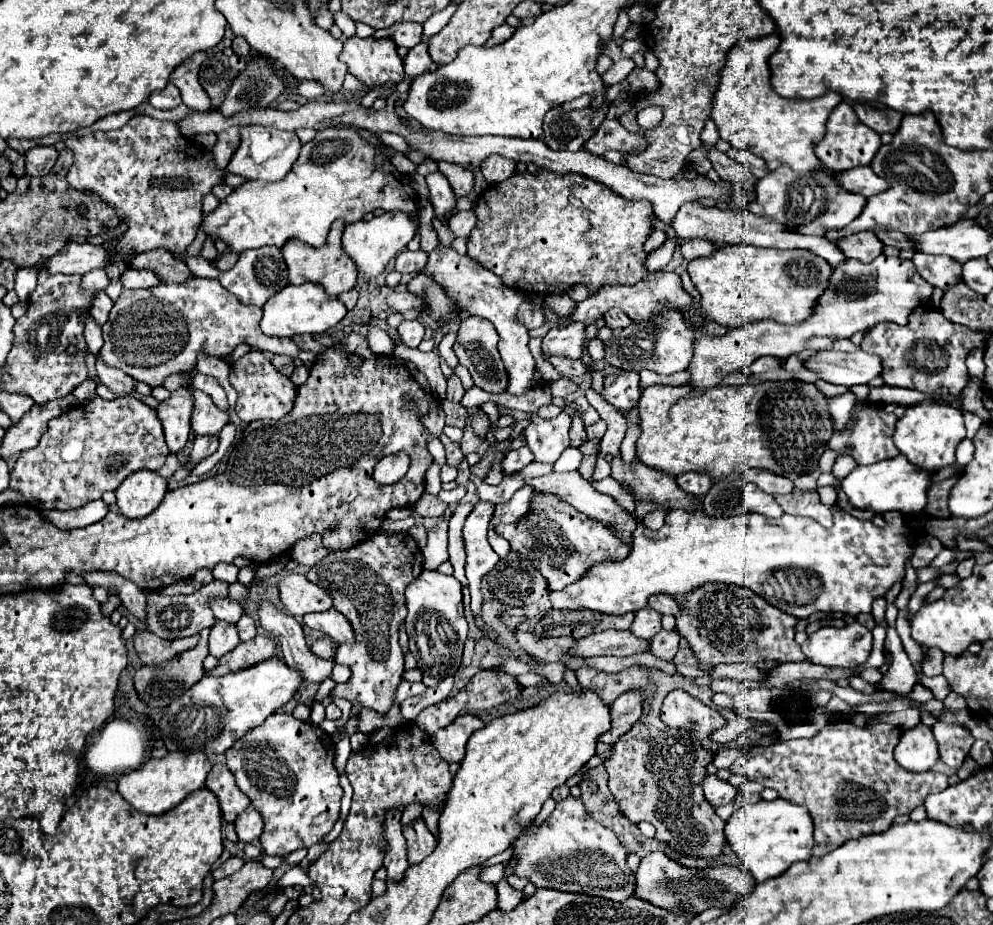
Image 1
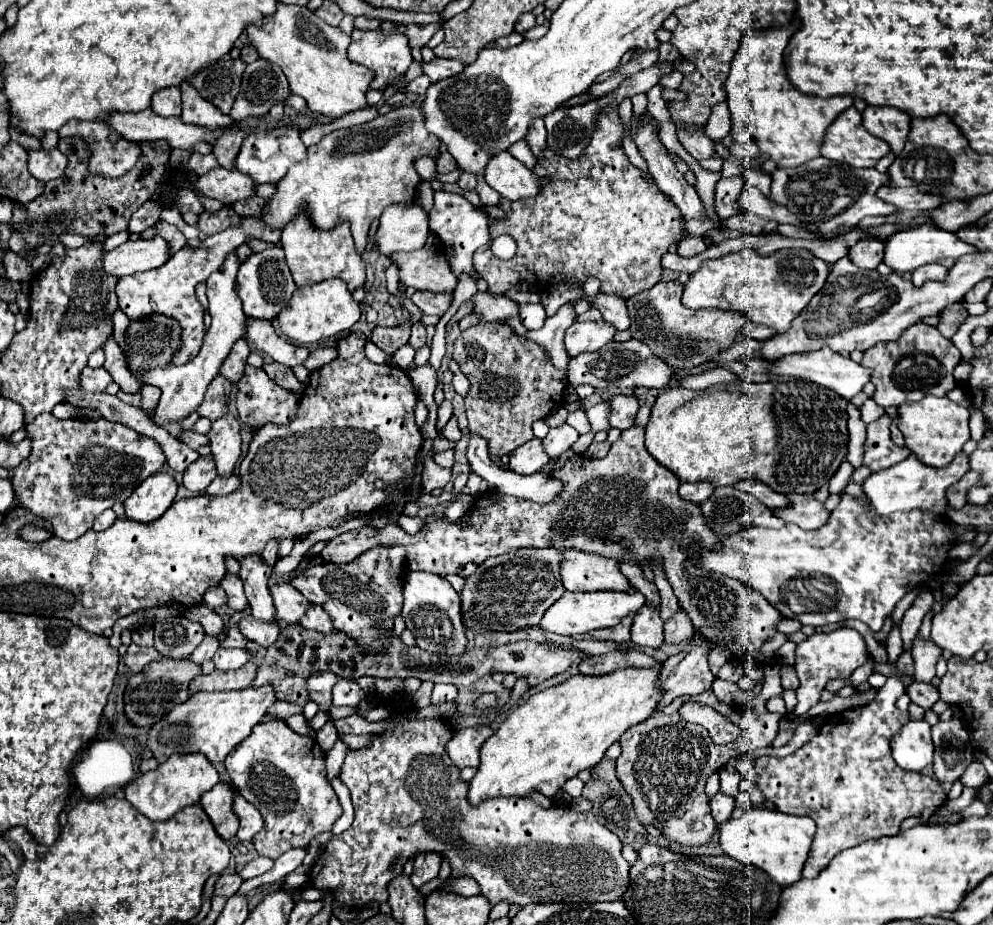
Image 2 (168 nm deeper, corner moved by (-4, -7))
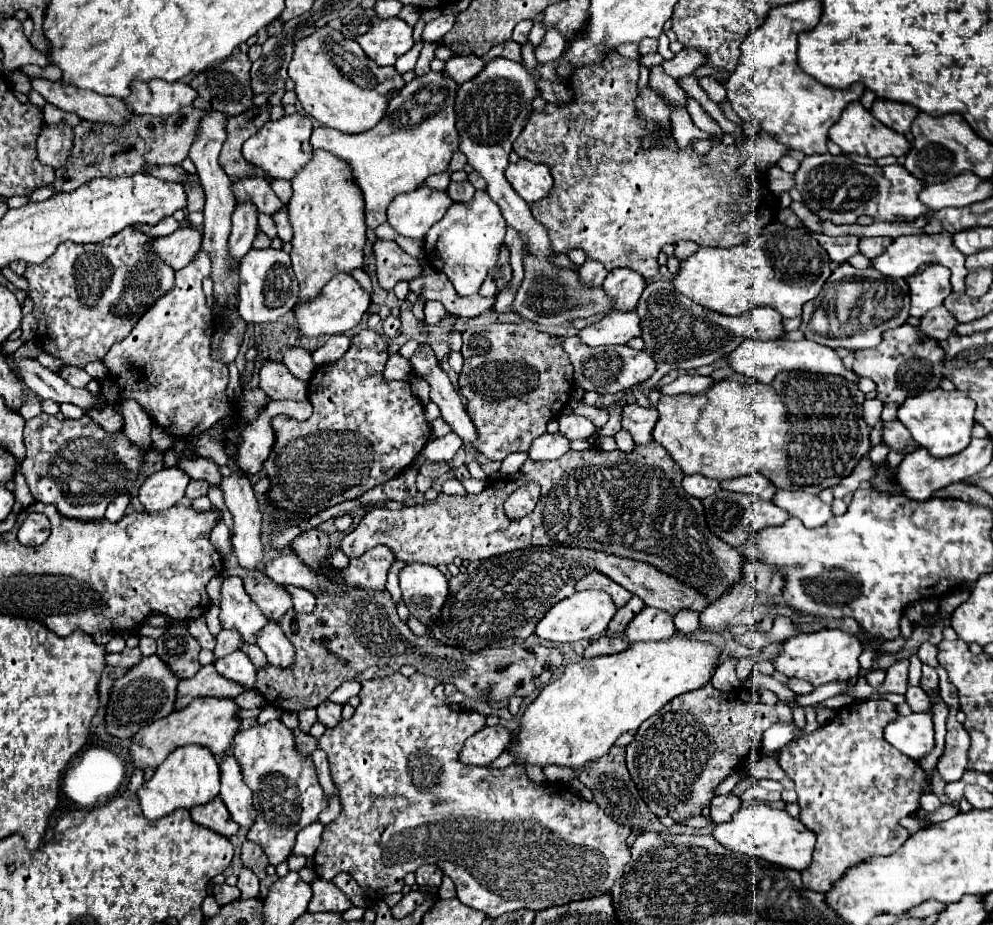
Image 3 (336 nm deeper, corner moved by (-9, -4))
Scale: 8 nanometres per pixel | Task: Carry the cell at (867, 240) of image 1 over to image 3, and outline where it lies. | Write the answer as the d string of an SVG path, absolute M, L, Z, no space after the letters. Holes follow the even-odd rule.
M876 236L876 238L860 238L860 252L866 258L874 258L878 254L882 254L882 250L886 250L886 246L890 246L892 238L888 236Z

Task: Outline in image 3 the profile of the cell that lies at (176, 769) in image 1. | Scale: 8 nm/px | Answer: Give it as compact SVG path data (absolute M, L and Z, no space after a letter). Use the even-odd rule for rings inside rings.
M182 746L168 754L168 758L156 768L154 776L140 786L138 800L148 820L158 820L174 810L190 810L200 804L208 804L220 792L220 768L210 750L200 746Z

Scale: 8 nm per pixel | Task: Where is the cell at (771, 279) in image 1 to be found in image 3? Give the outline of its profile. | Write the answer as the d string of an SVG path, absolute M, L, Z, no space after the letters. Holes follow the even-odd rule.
M804 228L762 232L732 248L700 246L690 258L680 262L672 286L692 302L728 316L746 314L754 306L770 306L782 318L796 318L802 306L816 298L826 278L832 274L828 252Z

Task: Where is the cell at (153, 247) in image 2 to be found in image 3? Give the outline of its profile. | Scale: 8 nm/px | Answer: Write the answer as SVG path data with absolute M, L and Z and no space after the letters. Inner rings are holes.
M182 228L170 236L160 236L160 238L150 240L148 248L158 252L160 258L166 264L170 264L174 270L180 270L196 258L196 254L200 252L200 244L202 244L202 232L200 230Z

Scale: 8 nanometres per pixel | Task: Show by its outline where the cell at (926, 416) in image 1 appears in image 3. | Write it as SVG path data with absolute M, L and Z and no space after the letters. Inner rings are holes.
M938 388L938 390L928 390L906 398L906 402L898 410L898 420L908 428L912 438L922 448L926 448L932 456L946 458L962 452L968 446L972 426L974 426L974 408L976 404L972 398L968 398L968 394L960 390L946 392Z

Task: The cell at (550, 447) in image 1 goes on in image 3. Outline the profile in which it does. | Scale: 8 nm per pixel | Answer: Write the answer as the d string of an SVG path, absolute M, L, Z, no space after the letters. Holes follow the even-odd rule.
M560 416L560 434L564 434L568 440L576 440L576 438L588 438L594 432L594 424L590 422L590 418L586 416Z

